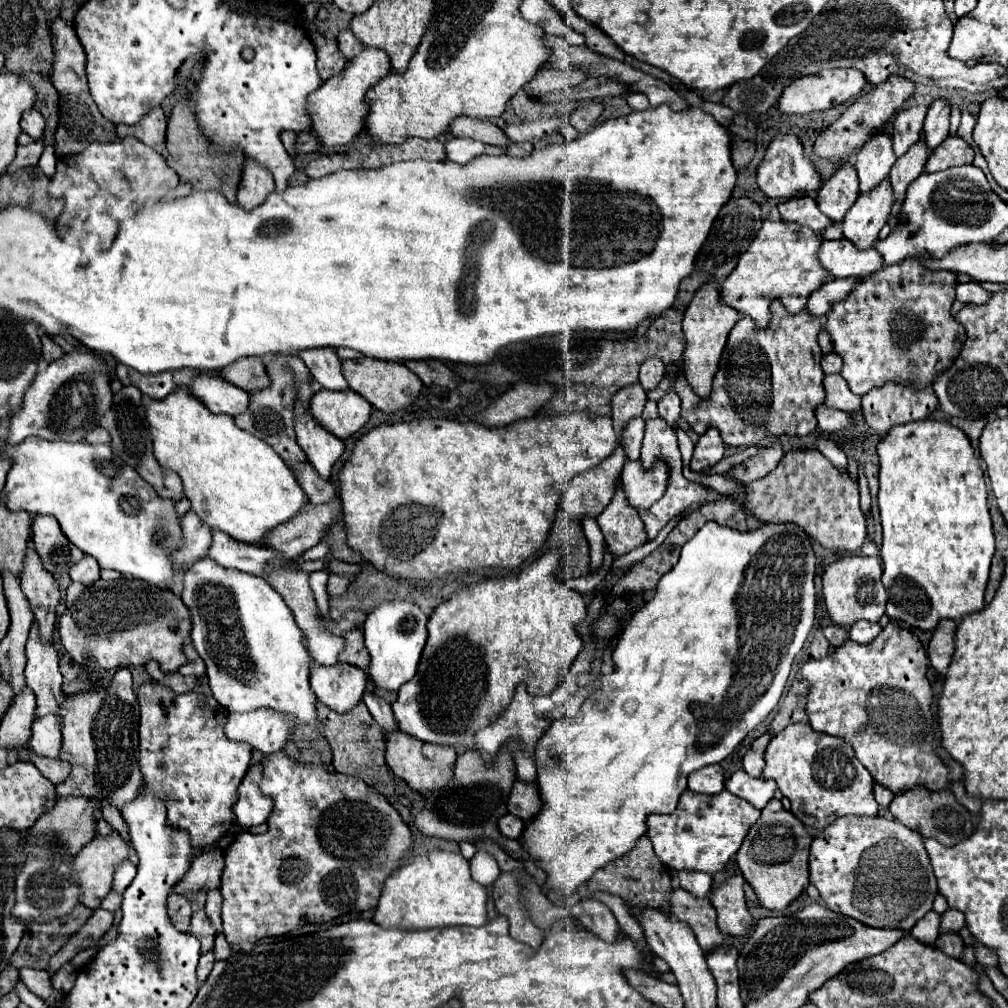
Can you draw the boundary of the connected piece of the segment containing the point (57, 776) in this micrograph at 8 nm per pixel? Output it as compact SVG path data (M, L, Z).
M20 748L18 750L18 760L30 760L40 772L44 778L48 778L52 784L60 784L68 774L70 774L70 766L60 760L60 758L44 758L44 756L38 756L36 752L32 752L30 748Z

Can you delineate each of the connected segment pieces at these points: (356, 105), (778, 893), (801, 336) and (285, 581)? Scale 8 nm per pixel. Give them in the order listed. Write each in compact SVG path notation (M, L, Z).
M364 48L356 58L346 62L344 70L330 80L326 80L316 92L310 96L310 114L312 114L312 132L320 136L324 146L342 146L352 142L364 128L366 116L370 112L370 102L366 100L368 88L372 88L380 78L390 74L390 58L380 48Z
M770 800L762 810L762 816L746 834L736 862L746 878L746 882L754 888L758 902L768 910L784 910L792 900L806 890L808 882L808 852L810 852L812 836L806 826L782 806L780 800Z
M778 300L772 302L770 306L772 318L766 328L756 328L754 320L750 316L742 316L738 324L732 328L728 342L724 346L722 358L718 372L712 380L712 392L708 398L700 398L692 386L688 384L684 376L684 366L678 364L674 376L664 376L660 382L660 394L666 396L668 390L674 390L680 400L682 400L682 420L692 428L694 434L702 436L706 428L714 426L720 430L722 440L728 446L754 446L766 442L770 436L782 436L782 434L810 434L816 430L816 418L814 418L814 408L824 404L824 386L822 378L824 372L820 368L822 352L816 342L816 336L822 328L822 320L826 316L812 316L808 310L800 310L796 314L790 314Z
M212 530L212 546L208 550L208 556L212 556L212 560L216 560L224 568L236 568L240 572L264 578L276 592L280 592L280 596L292 610L296 624L304 634L304 642L306 642L306 648L312 656L312 660L322 666L334 666L340 662L340 654L346 648L346 640L344 640L344 636L334 634L330 630L332 620L324 618L320 614L314 592L308 582L310 572L300 570L294 560L278 560L278 558L282 558L282 554L274 548L248 548L248 544L236 544L236 540L228 540L228 536L224 536L224 532L216 532L216 530Z

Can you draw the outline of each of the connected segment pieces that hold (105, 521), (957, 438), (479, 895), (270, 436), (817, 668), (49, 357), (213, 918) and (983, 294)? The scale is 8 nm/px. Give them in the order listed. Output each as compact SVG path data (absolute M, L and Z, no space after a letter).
M30 436L18 446L8 446L4 454L12 458L12 468L2 490L2 502L10 510L54 516L68 540L84 554L96 558L100 568L116 570L122 576L132 576L154 588L170 588L170 582L178 572L172 562L172 554L184 544L180 516L176 514L174 500L158 496L152 484L142 480L132 466L112 454L112 448L108 444L70 444L64 440L50 442Z
M930 414L918 422L894 426L880 440L878 458L878 506L884 532L880 556L884 560L882 584L888 594L886 614L892 620L900 620L920 630L934 630L942 618L960 622L960 618L984 606L984 588L994 554L994 534L986 504L988 492L974 448L960 428Z
M430 850L388 876L374 920L384 928L480 926L486 922L486 900L486 888L472 880L470 864L462 854Z
M292 354L272 356L266 362L266 374L270 378L270 386L252 392L246 412L238 414L234 418L234 422L238 428L242 428L242 430L258 436L266 444L270 444L288 464L304 462L306 456L304 456L302 448L298 448L296 432L294 432L296 402L302 402L304 408L310 408L310 400L316 394L316 390L312 386L312 376L310 376L306 364L298 356L292 356Z
M890 622L870 644L848 640L844 646L836 648L832 656L810 660L802 666L802 674L810 680L810 694L806 704L810 724L818 732L840 736L852 744L858 760L866 766L872 778L888 786L894 794L914 786L926 786L934 792L944 790L950 784L948 768L934 752L934 734L928 732L928 726L934 728L936 722L932 712L934 692L932 682L928 680L928 670L930 662L920 638L896 622Z
M42 336L42 358L44 358L44 362L50 364L52 360L58 360L58 358L62 358L62 356L64 356L62 348L60 348L58 344L54 344L52 338Z
M208 890L206 892L206 914L210 918L210 922L214 924L214 928L218 932L222 932L222 920L220 920L220 910L222 910L222 896L220 890Z
M966 282L966 284L958 284L956 286L956 298L964 304L984 304L988 300L988 292L976 284L976 282Z

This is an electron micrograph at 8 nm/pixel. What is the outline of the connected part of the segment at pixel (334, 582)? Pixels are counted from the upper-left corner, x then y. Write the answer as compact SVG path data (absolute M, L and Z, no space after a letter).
M330 574L328 578L328 594L330 596L340 596L348 590L350 582L354 580L354 576L346 576L346 574Z

